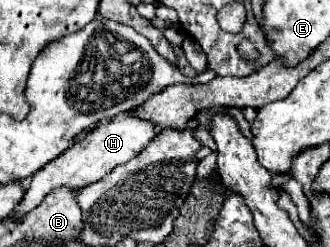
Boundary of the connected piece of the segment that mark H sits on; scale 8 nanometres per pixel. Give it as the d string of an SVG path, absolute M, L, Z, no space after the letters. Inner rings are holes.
M128 112L114 116L112 120L100 122L94 130L90 130L86 134L86 138L82 142L72 144L72 148L62 152L58 158L54 158L50 164L46 164L32 176L32 180L26 184L26 194L24 194L24 200L20 202L20 210L16 212L16 216L24 216L32 208L36 208L44 200L44 196L58 186L84 188L92 182L102 180L102 176L106 176L112 168L126 164L140 150L144 150L150 144L150 140L154 140L154 136L156 136L154 122L142 120Z

